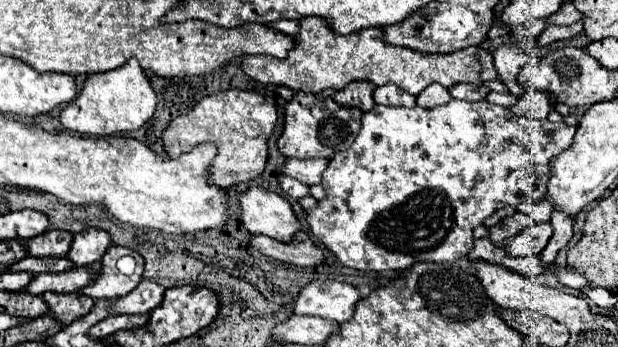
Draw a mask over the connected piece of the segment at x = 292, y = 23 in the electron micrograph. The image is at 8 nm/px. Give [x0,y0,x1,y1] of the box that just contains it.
[272,20,300,36]

